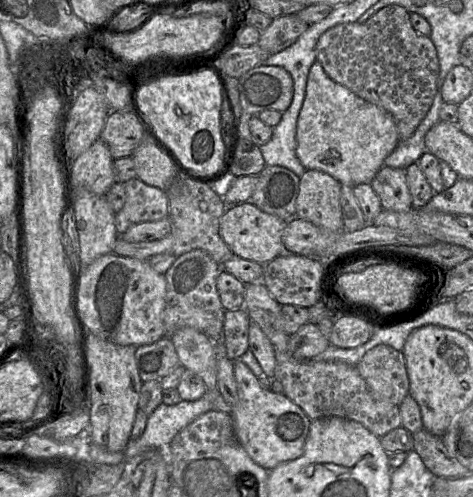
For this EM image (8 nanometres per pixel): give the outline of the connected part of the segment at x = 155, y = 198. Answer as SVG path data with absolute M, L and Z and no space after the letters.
M137 177L124 184L125 203L114 218L118 235L123 234L133 225L158 221L168 216L169 204L166 191L149 186Z

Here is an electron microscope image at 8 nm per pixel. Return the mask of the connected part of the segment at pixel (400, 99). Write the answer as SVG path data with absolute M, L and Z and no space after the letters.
M388 5L364 23L341 23L328 29L318 40L316 58L332 80L388 112L396 123L399 141L415 133L433 104L440 70L437 50L430 37L415 31L410 13L402 6Z

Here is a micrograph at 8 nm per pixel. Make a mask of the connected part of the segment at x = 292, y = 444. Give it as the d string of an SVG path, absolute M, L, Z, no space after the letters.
M240 359L232 360L238 386L238 402L231 409L235 435L251 459L270 471L280 463L294 460L304 452L311 419L283 393L264 388Z

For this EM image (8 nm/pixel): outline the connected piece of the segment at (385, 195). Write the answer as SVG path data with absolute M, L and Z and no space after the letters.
M383 165L370 185L379 197L383 209L405 212L412 208L412 198L404 169Z

